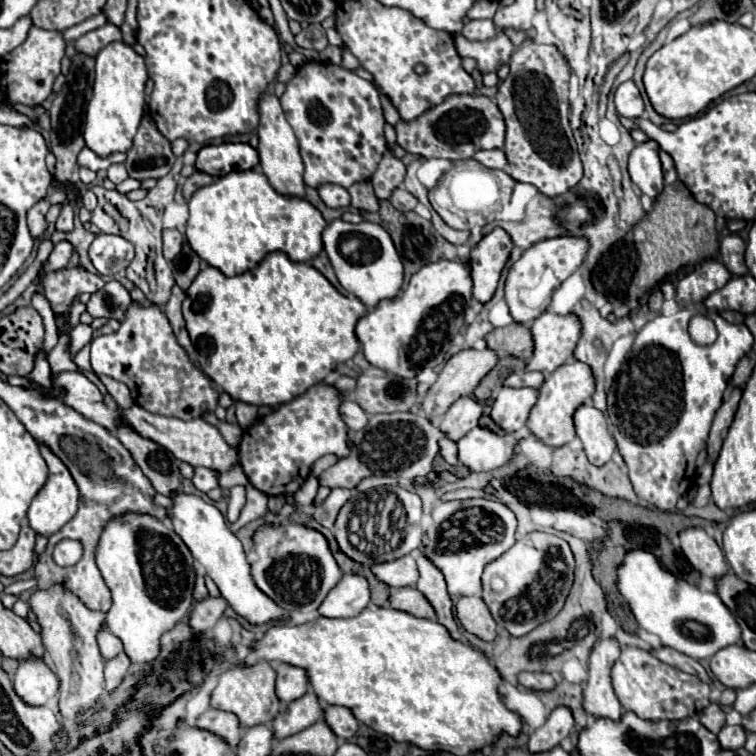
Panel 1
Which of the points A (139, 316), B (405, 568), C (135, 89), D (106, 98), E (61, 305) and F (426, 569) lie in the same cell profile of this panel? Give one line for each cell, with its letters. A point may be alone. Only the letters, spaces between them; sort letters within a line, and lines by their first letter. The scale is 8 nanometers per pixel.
A
B
C D
E
F

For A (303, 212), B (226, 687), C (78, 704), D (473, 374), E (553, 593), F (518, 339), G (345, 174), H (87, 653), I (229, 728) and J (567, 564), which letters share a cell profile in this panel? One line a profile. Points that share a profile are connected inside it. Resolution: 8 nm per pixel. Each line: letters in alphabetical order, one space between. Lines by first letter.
A
B
C H
D
E J
F
G
I

